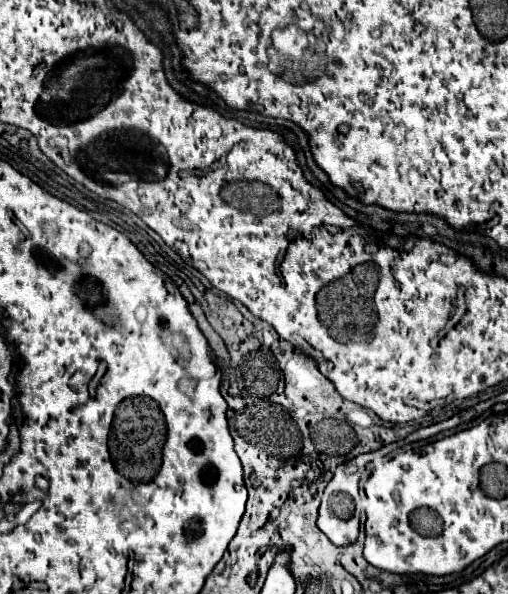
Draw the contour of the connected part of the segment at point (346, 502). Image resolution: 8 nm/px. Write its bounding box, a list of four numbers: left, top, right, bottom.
[318,465,358,547]

